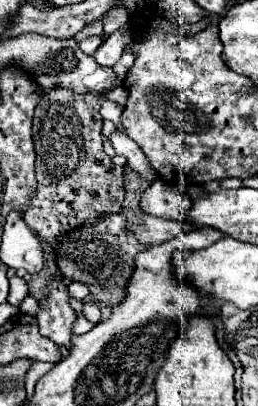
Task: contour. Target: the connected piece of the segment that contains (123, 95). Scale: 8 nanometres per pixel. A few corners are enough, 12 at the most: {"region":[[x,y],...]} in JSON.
{"region":[[124,86],[110,90],[106,98],[120,108],[126,106],[128,92]]}

